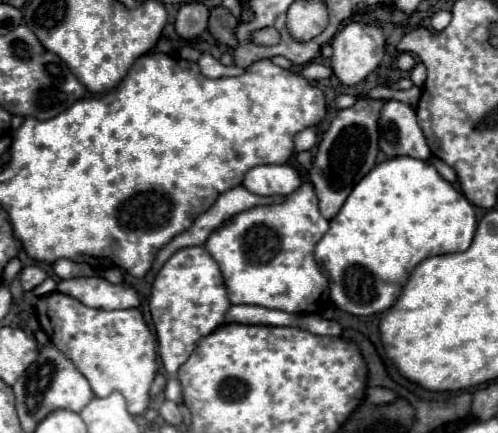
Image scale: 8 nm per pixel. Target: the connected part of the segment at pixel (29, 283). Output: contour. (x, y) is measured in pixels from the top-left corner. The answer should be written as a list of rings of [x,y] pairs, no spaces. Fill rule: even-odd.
[[[27,265],[27,267],[23,267],[23,271],[19,275],[21,285],[23,285],[25,291],[31,291],[37,285],[41,285],[45,281],[45,277],[47,277],[47,273],[43,271],[41,265]]]

